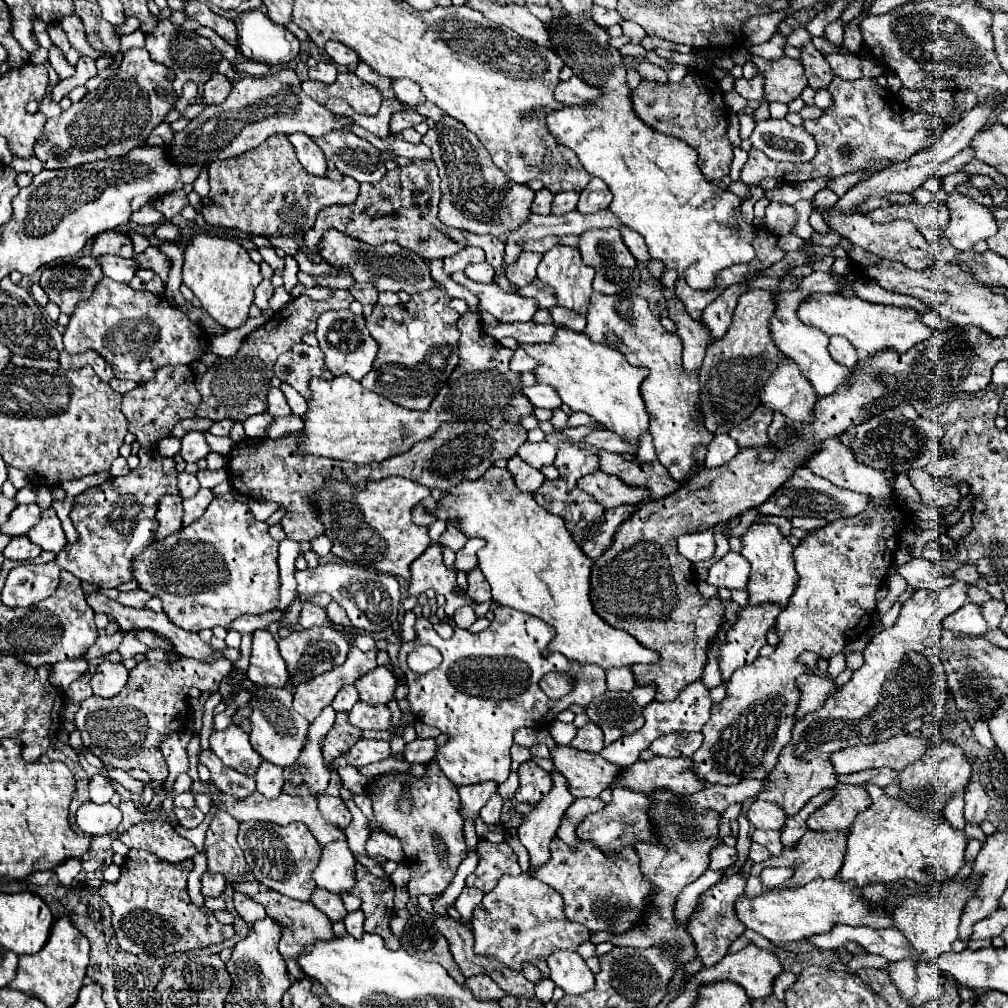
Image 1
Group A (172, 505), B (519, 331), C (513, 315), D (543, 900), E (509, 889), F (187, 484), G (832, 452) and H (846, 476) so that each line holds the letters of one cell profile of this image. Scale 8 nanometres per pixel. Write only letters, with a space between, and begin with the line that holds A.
A
B
C
D E
F
G H

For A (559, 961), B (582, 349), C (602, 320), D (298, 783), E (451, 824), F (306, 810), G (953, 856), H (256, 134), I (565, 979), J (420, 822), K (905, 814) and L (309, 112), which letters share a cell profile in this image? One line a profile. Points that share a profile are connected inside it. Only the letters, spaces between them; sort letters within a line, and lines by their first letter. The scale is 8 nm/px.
A I
B
C
D
E J
F
G K
H L

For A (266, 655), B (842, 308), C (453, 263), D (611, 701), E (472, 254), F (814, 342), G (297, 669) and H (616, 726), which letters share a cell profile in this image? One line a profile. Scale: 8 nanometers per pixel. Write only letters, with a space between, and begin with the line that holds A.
A
B
C E
D H
F
G

